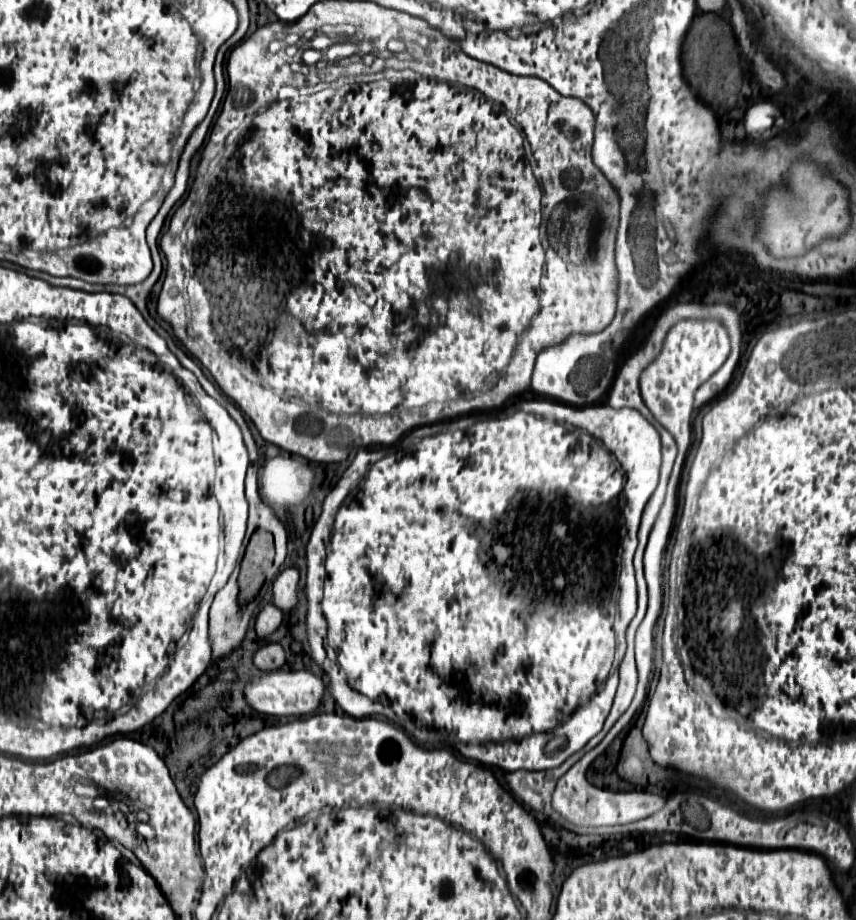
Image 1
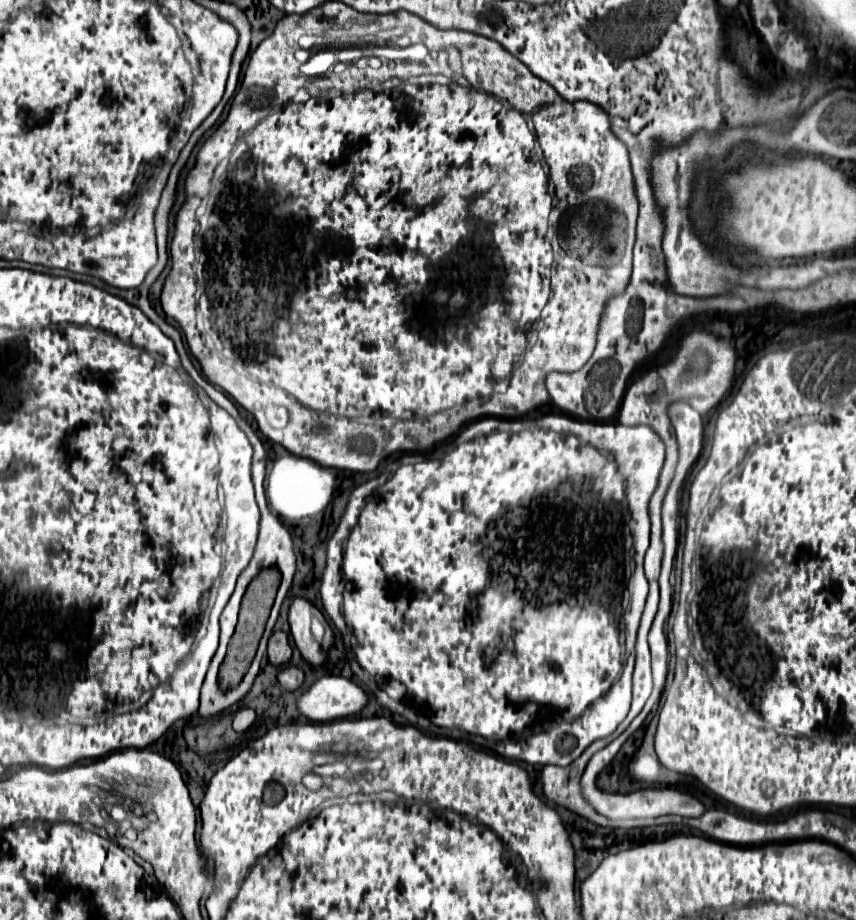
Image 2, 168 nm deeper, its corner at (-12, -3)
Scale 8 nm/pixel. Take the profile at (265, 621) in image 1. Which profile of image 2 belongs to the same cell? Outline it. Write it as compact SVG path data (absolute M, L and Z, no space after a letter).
M274 632L268 640L268 660L274 666L282 666L290 660L292 648L288 644L288 636L284 632Z

